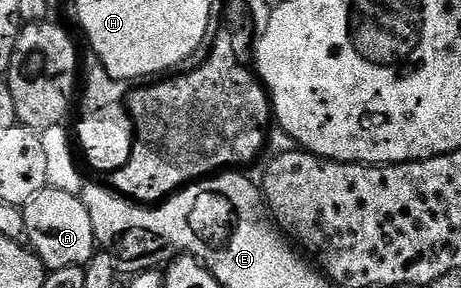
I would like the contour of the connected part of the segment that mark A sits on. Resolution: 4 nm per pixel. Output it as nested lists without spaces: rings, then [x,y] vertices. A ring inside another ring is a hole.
[[[46,186],[30,203],[24,204],[25,237],[33,254],[41,258],[49,271],[68,267],[85,267],[90,263],[99,244],[91,225],[91,213],[83,205],[80,195],[63,193]]]

